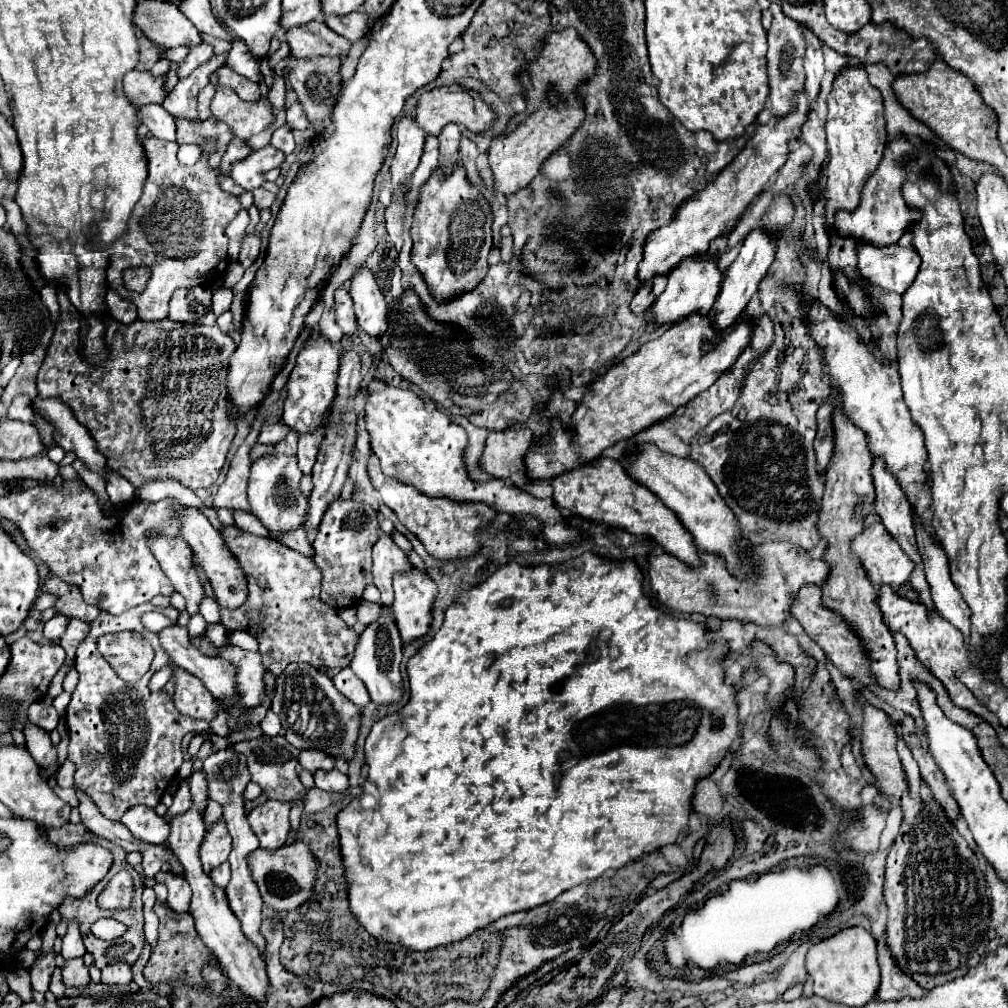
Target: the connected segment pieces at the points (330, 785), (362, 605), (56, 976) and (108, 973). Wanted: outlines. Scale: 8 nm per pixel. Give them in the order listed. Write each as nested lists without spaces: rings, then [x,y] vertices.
[[[336,768],[330,772],[324,772],[324,770],[314,772],[314,782],[316,782],[316,788],[328,790],[328,792],[344,792],[348,788],[348,776]]]
[[[360,600],[354,608],[356,608],[356,616],[358,616],[358,622],[360,622],[360,628],[368,626],[368,622],[374,622],[380,616],[380,606],[372,604],[372,602],[366,602],[366,600]]]
[[[56,968],[56,970],[54,970],[54,974],[52,974],[52,980],[50,980],[50,992],[52,992],[56,998],[66,996],[64,982],[62,982],[62,976],[60,976],[60,968]]]
[[[116,962],[102,968],[102,982],[106,984],[128,984],[132,980],[132,968],[128,962]]]

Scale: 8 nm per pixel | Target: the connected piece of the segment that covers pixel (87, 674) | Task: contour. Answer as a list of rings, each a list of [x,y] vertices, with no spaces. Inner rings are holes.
[[[152,604],[136,606],[120,616],[102,612],[100,618],[96,618],[90,624],[90,634],[78,646],[74,660],[80,680],[76,690],[72,692],[72,700],[66,712],[66,724],[70,732],[68,758],[76,766],[76,788],[86,792],[92,798],[92,802],[96,802],[100,812],[110,820],[120,820],[120,814],[124,814],[124,810],[128,810],[128,806],[134,804],[154,808],[184,762],[182,738],[186,734],[202,734],[210,728],[208,722],[180,714],[172,706],[172,698],[164,690],[148,690],[150,676],[170,662],[168,654],[164,654],[164,648],[158,642],[158,634],[148,632],[140,624],[140,614],[148,610],[158,610],[164,616],[180,616],[180,612],[174,606],[156,608]],[[120,630],[142,632],[156,652],[150,670],[134,684],[126,684],[124,680],[120,680],[96,648],[96,640],[100,636]]]

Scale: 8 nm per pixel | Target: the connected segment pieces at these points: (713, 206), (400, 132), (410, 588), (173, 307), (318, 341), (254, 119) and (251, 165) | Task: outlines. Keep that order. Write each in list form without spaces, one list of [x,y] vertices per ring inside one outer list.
[[[804,90],[796,92],[792,96],[792,104],[794,104],[794,110],[790,110],[784,118],[772,116],[768,120],[768,124],[756,126],[754,136],[748,138],[744,150],[734,158],[734,162],[730,166],[726,166],[716,176],[716,180],[708,182],[684,206],[680,206],[674,222],[670,222],[668,226],[664,226],[660,230],[654,230],[648,236],[646,246],[644,246],[644,258],[638,266],[638,278],[642,282],[650,280],[656,274],[668,274],[672,268],[678,266],[680,260],[684,260],[688,256],[706,252],[710,246],[710,240],[714,240],[716,236],[720,236],[726,230],[726,222],[730,218],[740,216],[760,196],[760,192],[768,186],[772,176],[784,166],[784,162],[790,154],[788,142],[792,138],[800,136],[800,128],[808,118],[810,102],[808,102],[808,94]]]
[[[402,116],[398,126],[396,126],[396,138],[398,138],[398,148],[390,164],[390,174],[392,174],[392,190],[398,190],[416,170],[422,148],[424,148],[424,130],[420,130],[410,116]]]
[[[418,568],[394,574],[394,592],[392,614],[402,640],[408,642],[424,636],[432,620],[432,602],[438,594],[432,578]]]
[[[206,286],[178,288],[168,304],[168,318],[174,322],[194,322],[194,324],[216,324],[212,314],[212,290]]]
[[[314,330],[312,336],[304,342],[304,348],[300,350],[296,358],[296,366],[286,382],[286,398],[284,398],[284,422],[292,426],[298,434],[304,434],[308,430],[314,430],[320,424],[320,418],[324,410],[330,408],[330,402],[336,396],[336,376],[340,366],[340,352],[332,342],[322,336],[320,330]]]
[[[218,88],[212,104],[212,116],[226,122],[238,138],[250,138],[274,122],[274,108],[268,98],[258,102],[244,102],[234,90]]]
[[[266,146],[262,150],[252,152],[250,156],[246,156],[244,160],[236,162],[230,176],[234,180],[234,184],[242,186],[244,190],[256,190],[264,184],[264,172],[282,166],[284,162],[284,154],[280,150],[276,150],[274,146]]]

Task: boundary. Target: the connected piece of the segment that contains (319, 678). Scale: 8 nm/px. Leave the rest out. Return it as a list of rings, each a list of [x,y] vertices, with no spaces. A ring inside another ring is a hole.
[[[288,664],[286,670],[276,678],[272,696],[274,714],[280,716],[286,728],[286,738],[296,748],[320,748],[332,754],[336,760],[350,760],[354,754],[354,742],[358,738],[360,710],[342,696],[334,682],[310,664]]]

